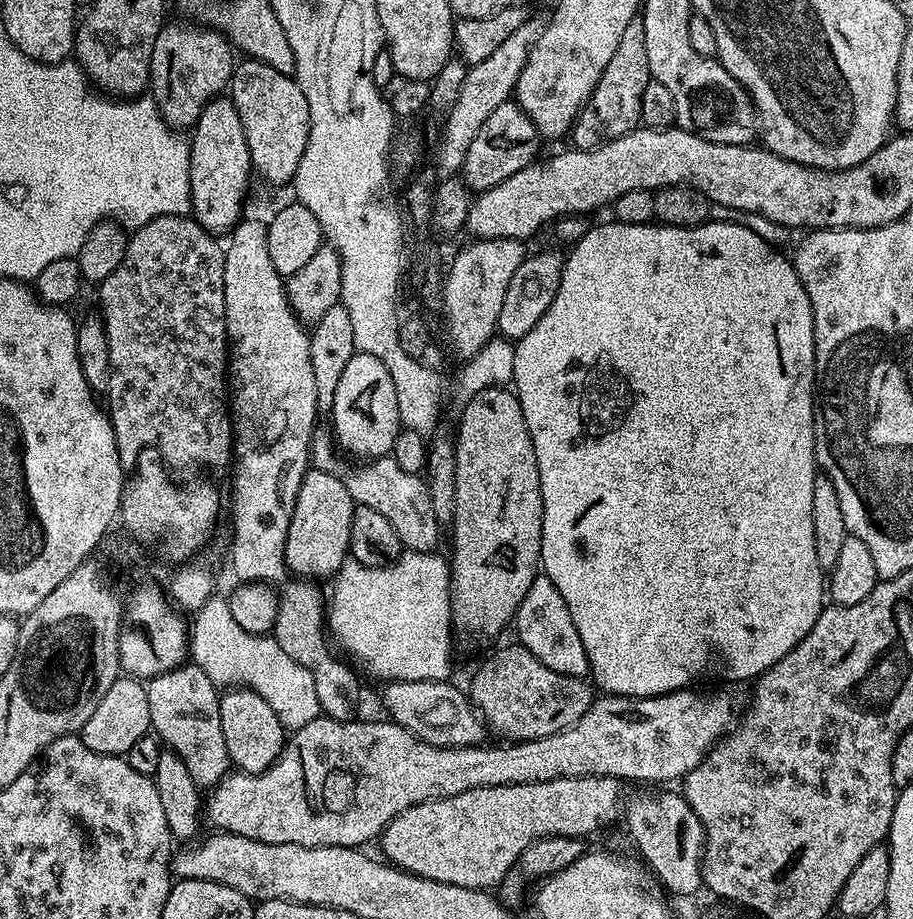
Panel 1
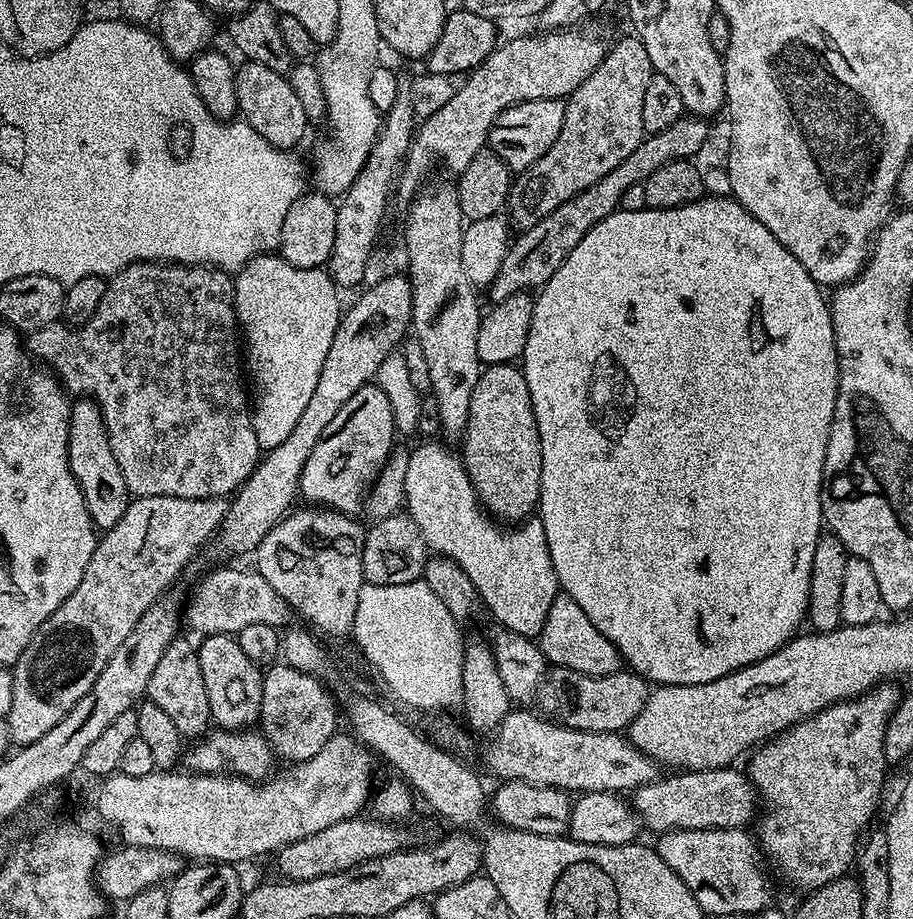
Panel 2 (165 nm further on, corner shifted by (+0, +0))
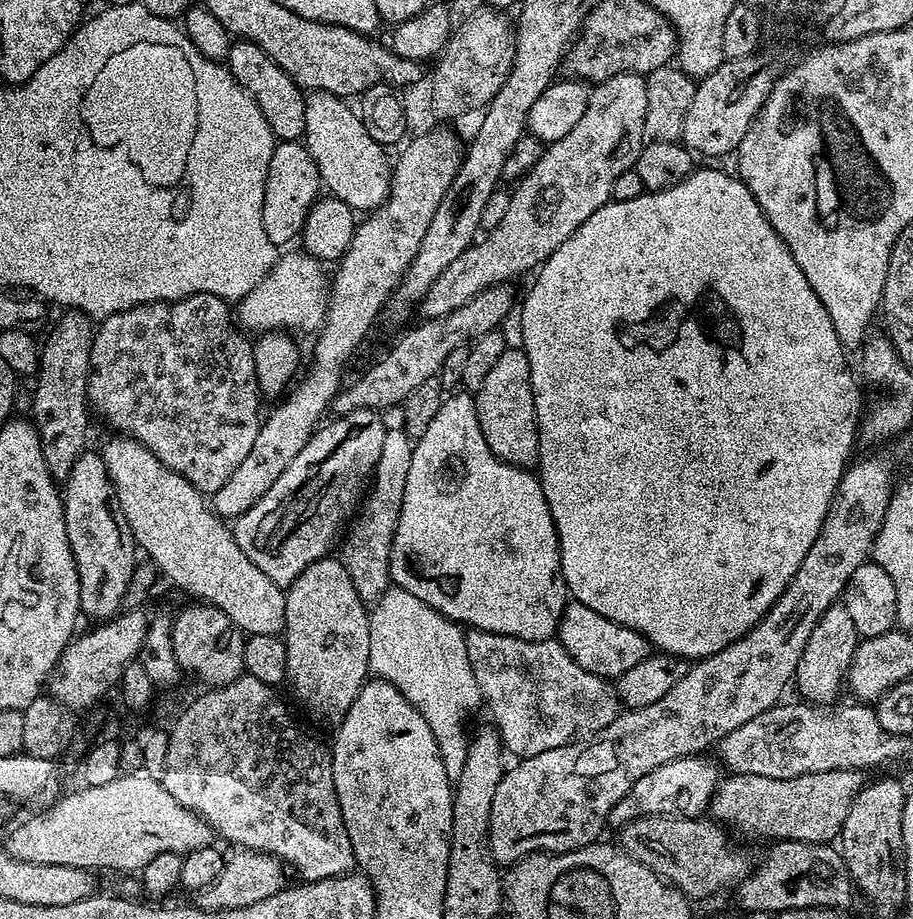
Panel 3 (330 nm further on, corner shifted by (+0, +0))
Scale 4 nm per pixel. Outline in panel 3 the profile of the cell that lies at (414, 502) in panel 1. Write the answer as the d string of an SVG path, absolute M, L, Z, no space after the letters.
M471 629L465 635L466 654L470 654L470 670L478 678L483 703L492 711L491 723L500 734L505 749L516 758L542 754L542 750L554 750L558 746L583 742L600 728L610 726L622 711L616 689L603 676L582 670L559 642L551 640L523 640L513 636L494 634L486 630Z

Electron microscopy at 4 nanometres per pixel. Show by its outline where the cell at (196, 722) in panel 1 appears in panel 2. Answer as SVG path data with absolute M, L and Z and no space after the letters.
M177 638L170 646L166 646L162 658L158 661L158 666L154 666L154 674L150 674L146 696L147 699L154 702L154 706L159 706L170 717L174 726L178 726L181 737L199 738L209 731L210 725L213 723L210 702L206 698L206 684L202 682L202 666L198 666L198 648L195 643L191 644L188 640Z

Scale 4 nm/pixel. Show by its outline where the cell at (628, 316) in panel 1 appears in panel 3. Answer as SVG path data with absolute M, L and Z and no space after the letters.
M699 168L691 171L676 185L664 188L660 192L645 191L644 195L638 198L631 198L629 201L612 200L598 210L594 210L594 214L590 214L590 218L586 218L586 222L582 222L582 226L578 226L578 230L574 230L574 234L570 234L570 238L566 238L566 242L562 242L562 246L558 246L558 250L550 254L548 261L540 265L535 273L537 276L532 289L525 296L523 293L522 303L518 308L521 340L519 343L530 362L530 382L534 394L536 425L540 439L538 475L542 494L546 494L546 502L554 518L556 536L560 540L562 574L568 587L569 597L582 602L582 606L590 606L590 610L602 614L602 618L610 618L610 622L621 624L642 634L648 639L653 649L670 656L678 656L689 662L704 660L708 656L718 654L735 640L741 640L771 610L776 599L784 593L786 586L802 566L806 554L810 554L810 546L814 546L822 530L828 507L836 499L836 490L840 487L840 480L853 459L852 447L856 444L856 431L860 428L860 411L864 408L860 388L856 385L851 370L848 369L847 358L844 357L845 346L838 338L838 330L834 330L834 322L830 322L830 314L826 314L826 306L818 302L818 294L814 294L810 282L806 282L806 274L802 274L798 262L794 262L794 254L790 254L786 242L782 242L774 226L770 226L754 194L750 194L747 186L740 181L739 175L731 171L728 173L719 172L716 168Z

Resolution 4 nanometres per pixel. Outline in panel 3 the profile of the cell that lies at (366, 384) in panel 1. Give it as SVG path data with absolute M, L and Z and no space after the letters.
M375 409L352 411L335 417L330 424L318 428L310 442L298 452L293 462L286 466L281 477L274 482L248 511L244 511L233 523L232 536L250 562L276 585L287 588L312 563L327 557L334 542L339 541L348 521L356 514L365 495L365 486L374 473L381 457L382 443L387 428L383 415Z

